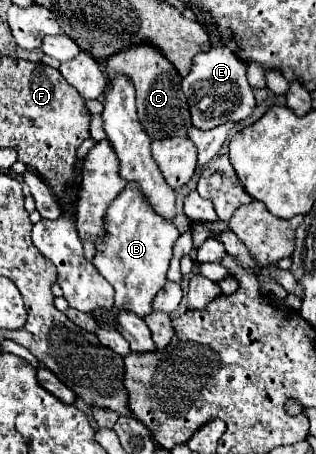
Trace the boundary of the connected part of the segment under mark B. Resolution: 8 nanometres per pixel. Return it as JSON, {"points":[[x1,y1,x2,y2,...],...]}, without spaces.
{"points":[[126,187,120,197,108,205,104,215,104,229,104,237,96,245,92,263,96,271,114,287,114,307,144,319,152,313,154,295,166,283,168,263,180,233,172,223,158,219,158,215,146,207,146,199,142,199,134,187]]}

